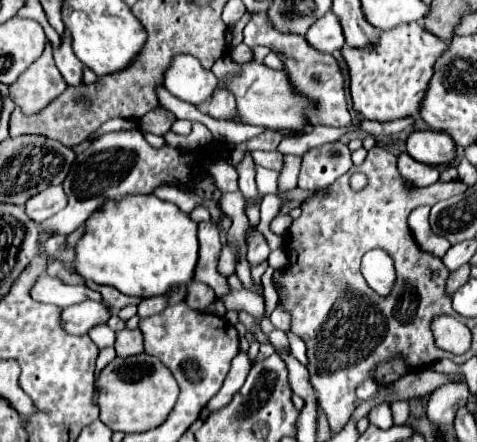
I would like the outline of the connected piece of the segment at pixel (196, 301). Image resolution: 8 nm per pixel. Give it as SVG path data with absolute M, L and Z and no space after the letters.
M189 283L187 285L187 299L185 303L191 307L191 309L199 309L199 311L205 311L205 307L209 303L213 303L215 299L215 291L211 291L211 287L207 287L205 283Z

